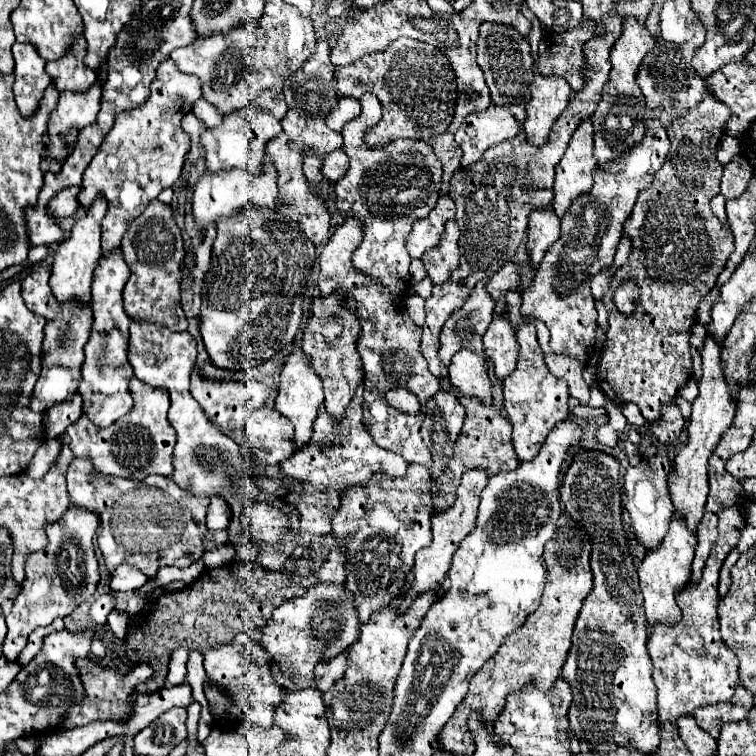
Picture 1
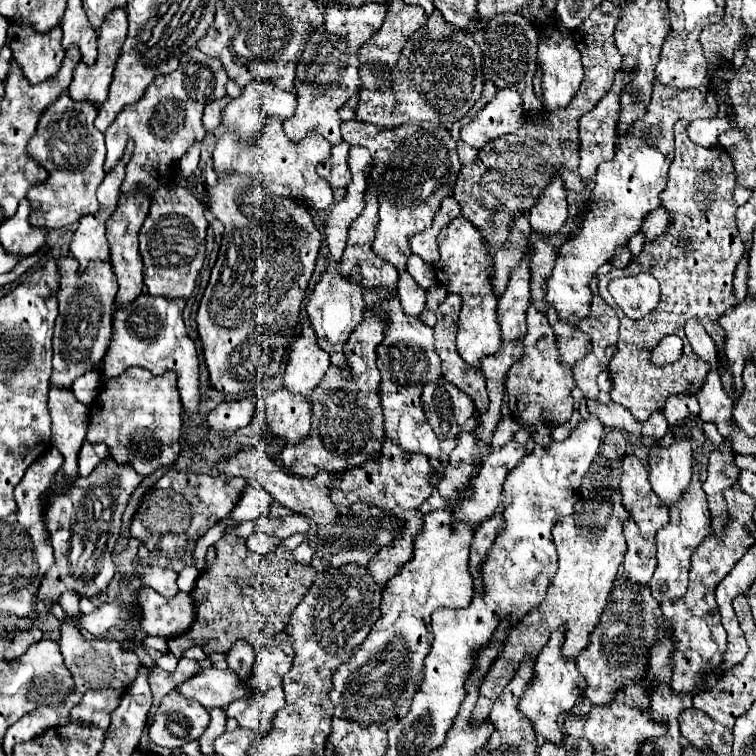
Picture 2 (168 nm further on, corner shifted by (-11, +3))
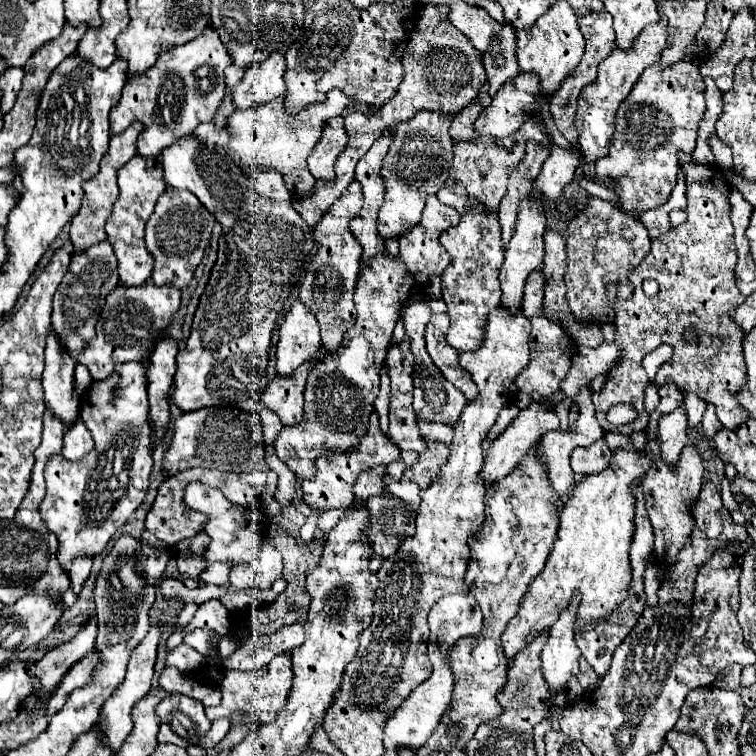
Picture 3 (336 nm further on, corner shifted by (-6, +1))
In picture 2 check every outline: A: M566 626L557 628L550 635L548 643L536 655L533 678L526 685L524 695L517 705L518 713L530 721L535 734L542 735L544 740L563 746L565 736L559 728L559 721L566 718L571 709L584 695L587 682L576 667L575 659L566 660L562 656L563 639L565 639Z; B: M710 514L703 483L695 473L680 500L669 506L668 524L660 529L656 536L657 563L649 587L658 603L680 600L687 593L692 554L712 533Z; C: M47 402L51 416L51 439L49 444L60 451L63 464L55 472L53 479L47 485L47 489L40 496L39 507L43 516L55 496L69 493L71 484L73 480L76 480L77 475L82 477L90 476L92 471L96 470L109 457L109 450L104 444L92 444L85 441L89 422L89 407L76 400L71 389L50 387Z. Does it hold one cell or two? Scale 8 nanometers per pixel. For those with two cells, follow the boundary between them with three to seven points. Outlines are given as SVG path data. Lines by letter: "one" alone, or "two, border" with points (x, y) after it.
A: one
B: one
C: two, border (85, 441), (81, 445), (77, 456), (79, 474)

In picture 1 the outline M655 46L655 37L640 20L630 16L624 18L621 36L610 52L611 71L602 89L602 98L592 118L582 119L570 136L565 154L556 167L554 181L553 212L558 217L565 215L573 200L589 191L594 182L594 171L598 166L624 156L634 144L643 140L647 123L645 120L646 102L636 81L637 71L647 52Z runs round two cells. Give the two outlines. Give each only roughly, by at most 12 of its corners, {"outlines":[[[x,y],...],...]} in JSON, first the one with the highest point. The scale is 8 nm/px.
{"outlines":[[[624,18],[592,116],[598,166],[643,140],[637,71],[655,37]],[[592,118],[582,119],[556,167],[553,212],[589,191],[598,161]]]}

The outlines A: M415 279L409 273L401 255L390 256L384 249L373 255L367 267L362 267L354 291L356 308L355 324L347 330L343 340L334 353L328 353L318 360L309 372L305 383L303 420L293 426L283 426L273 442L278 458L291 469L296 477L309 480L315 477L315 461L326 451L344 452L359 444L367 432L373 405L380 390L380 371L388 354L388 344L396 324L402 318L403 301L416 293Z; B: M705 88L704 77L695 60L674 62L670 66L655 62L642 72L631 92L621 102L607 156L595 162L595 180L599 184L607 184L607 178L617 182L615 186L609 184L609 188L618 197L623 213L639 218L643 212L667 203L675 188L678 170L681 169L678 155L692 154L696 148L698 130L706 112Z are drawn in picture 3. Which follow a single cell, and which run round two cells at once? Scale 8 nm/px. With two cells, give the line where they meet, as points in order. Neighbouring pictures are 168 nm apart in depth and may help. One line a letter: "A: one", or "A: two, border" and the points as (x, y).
A: one
B: one

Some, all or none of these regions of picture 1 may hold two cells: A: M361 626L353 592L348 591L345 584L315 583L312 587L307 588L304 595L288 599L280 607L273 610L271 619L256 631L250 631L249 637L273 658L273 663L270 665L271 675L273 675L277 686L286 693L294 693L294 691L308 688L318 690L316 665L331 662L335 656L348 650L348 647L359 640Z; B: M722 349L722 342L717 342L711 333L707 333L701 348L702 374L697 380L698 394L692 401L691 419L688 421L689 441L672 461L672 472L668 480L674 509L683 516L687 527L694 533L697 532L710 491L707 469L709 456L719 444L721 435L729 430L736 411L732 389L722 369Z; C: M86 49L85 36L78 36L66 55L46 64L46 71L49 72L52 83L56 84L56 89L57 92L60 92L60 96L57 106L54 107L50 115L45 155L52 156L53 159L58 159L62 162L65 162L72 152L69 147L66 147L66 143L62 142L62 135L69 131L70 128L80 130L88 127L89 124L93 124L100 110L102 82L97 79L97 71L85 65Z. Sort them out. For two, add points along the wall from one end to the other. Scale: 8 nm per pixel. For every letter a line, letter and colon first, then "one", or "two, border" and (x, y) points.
A: one
B: one
C: two, border (97, 79), (85, 90), (63, 90), (60, 92)

